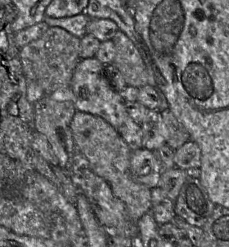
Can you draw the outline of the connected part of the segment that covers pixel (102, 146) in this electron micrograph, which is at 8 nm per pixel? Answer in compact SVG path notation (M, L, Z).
M75 112L71 121L71 132L77 153L82 157L84 164L109 184L113 195L124 203L130 219L137 223L151 209L151 190L149 186L132 179L131 150L126 142L103 118L86 112Z

